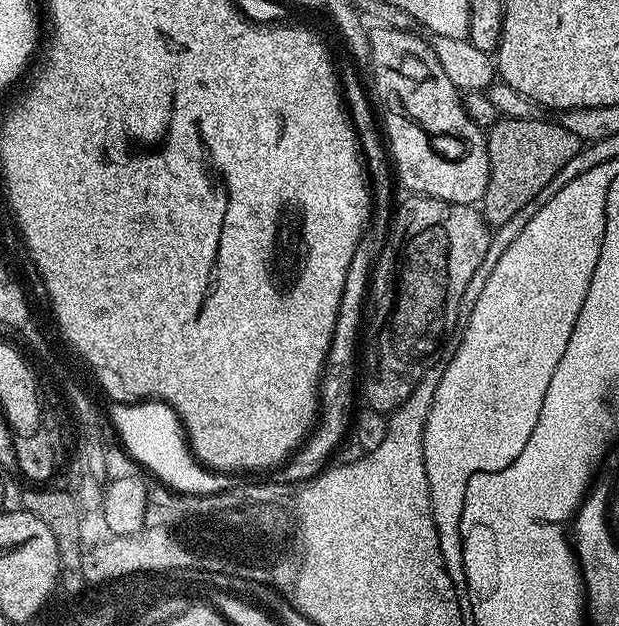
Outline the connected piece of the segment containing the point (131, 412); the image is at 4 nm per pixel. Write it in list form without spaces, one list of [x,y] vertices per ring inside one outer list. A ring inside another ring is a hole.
[[[140,401],[133,405],[120,405],[120,413],[110,413],[110,421],[120,421],[115,434],[125,452],[135,462],[140,462],[152,475],[157,475],[161,484],[165,481],[184,481],[198,483],[198,497],[212,496],[221,490],[221,476],[209,469],[196,458],[176,415],[168,415],[168,407],[159,401]],[[220,478],[220,479],[219,479]]]

